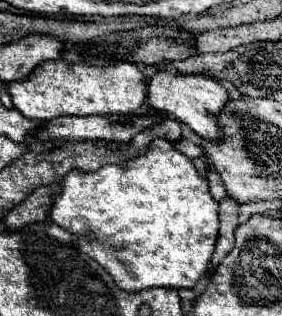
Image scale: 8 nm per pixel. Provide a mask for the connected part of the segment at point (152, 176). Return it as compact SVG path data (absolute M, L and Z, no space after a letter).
M154 139L150 145L148 145L148 151L142 153L142 155L136 155L132 157L130 161L124 161L122 165L104 165L102 169L94 171L94 173L80 173L80 171L72 171L68 173L64 179L62 179L62 193L54 197L54 205L50 209L50 219L64 227L66 231L74 233L80 241L76 241L78 249L82 253L86 253L88 257L92 257L94 261L98 261L114 279L114 283L120 287L120 289L126 289L126 291L142 291L142 289L152 289L152 287L172 287L172 289L194 289L196 283L206 275L208 271L208 263L212 259L212 253L214 253L214 247L216 247L216 239L218 239L218 201L212 199L210 191L208 191L208 179L202 177L194 163L182 155L170 141L166 139Z

